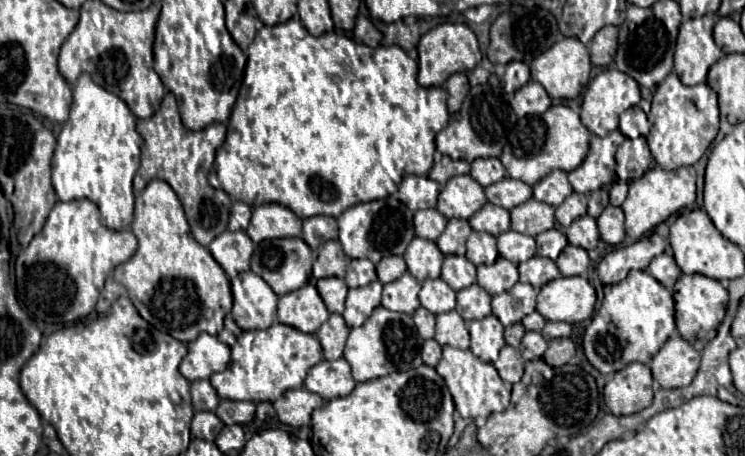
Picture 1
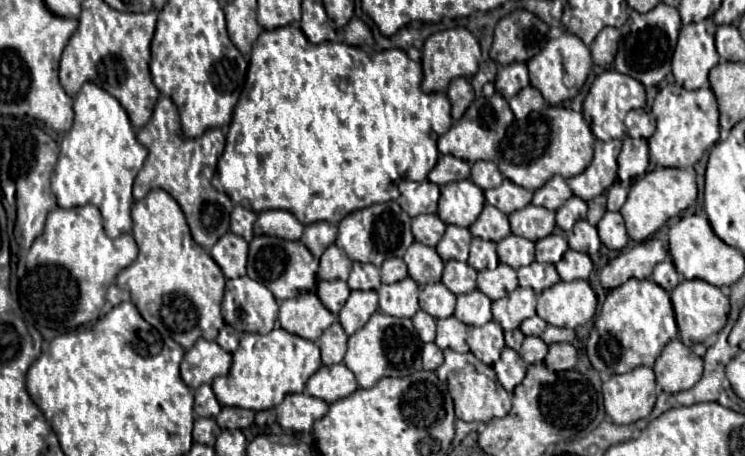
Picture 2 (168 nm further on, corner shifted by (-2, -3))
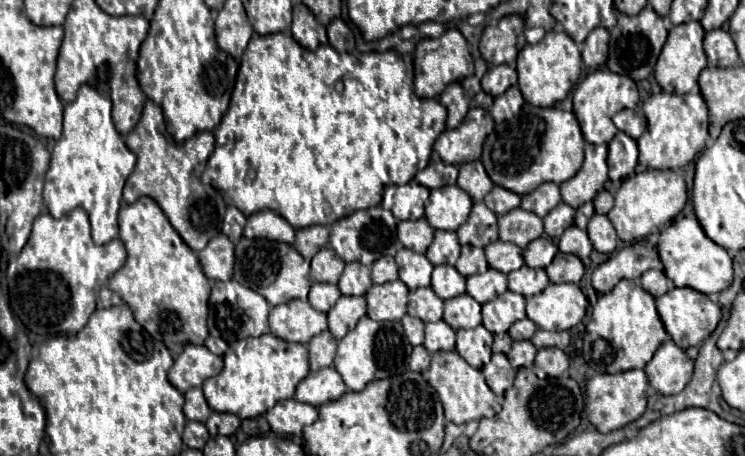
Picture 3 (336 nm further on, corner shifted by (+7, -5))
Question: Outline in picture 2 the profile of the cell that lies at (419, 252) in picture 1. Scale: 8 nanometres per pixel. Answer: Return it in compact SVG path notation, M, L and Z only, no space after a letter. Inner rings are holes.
M413 242L405 256L403 256L407 268L409 268L409 276L423 288L431 282L439 282L441 274L443 274L443 260L439 258L439 254L421 244L421 242Z

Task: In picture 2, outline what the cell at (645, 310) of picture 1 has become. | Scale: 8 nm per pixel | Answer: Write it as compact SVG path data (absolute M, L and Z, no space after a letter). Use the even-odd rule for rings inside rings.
M637 278L627 280L623 286L604 289L606 298L600 307L601 314L595 320L595 328L587 342L587 356L593 368L599 370L603 378L623 374L637 366L653 370L663 346L677 336L677 322L669 294L659 284Z

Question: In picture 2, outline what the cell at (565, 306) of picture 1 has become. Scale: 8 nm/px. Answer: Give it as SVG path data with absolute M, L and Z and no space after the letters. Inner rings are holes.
M585 280L557 282L537 298L537 316L559 328L577 328L589 322L597 310L597 296Z

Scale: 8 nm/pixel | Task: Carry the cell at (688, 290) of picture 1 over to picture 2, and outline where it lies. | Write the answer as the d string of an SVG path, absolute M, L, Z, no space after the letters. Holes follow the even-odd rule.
M683 280L671 292L671 302L673 302L673 310L675 310L679 336L687 346L691 346L695 342L705 342L709 336L717 334L727 322L729 298L725 298L717 286L713 286L705 280Z

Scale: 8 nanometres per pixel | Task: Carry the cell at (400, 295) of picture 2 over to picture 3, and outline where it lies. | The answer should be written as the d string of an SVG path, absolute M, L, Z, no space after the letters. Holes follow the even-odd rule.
M400 280L374 284L370 292L366 292L368 316L372 320L402 320L408 306L410 290Z

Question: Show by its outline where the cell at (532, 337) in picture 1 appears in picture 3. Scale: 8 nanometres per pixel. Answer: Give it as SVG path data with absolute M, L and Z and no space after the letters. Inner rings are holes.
M520 340L520 342L514 342L512 344L512 350L508 352L508 360L514 368L532 368L534 364L534 358L536 358L536 348L530 340Z

